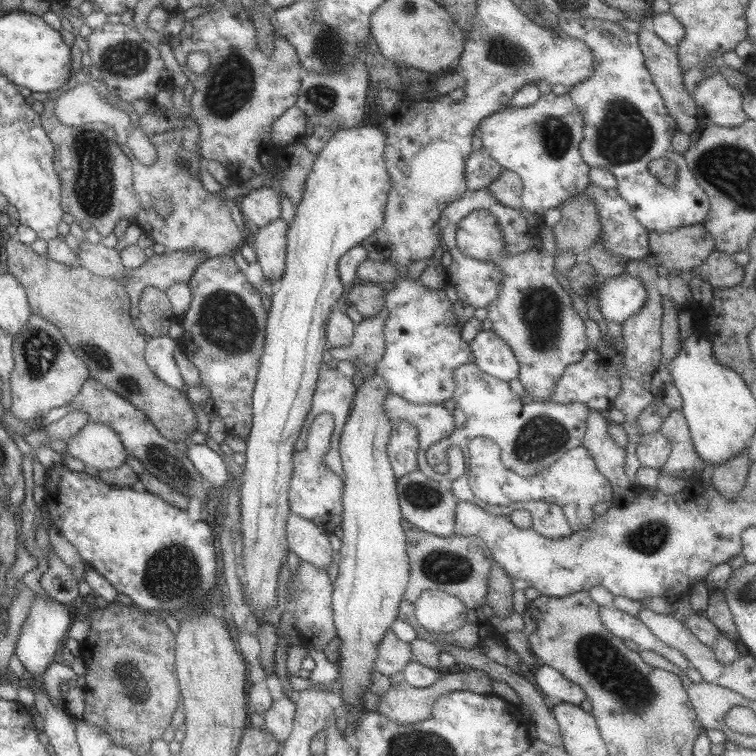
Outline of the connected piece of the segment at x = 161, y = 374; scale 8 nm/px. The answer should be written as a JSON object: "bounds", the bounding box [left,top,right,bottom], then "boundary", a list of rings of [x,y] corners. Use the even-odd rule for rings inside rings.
{"bounds":[144,335,185,390],"boundary":[[[167,335],[151,337],[144,346],[144,359],[161,382],[171,388],[183,390],[185,384],[172,357],[176,348],[177,342]]]}

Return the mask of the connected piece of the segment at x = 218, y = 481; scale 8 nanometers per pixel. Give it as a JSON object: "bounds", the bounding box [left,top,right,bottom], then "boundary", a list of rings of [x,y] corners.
{"bounds":[185,443,232,491],"boundary":[[[205,443],[187,445],[185,454],[196,468],[199,476],[210,485],[211,489],[221,486],[224,491],[232,474],[219,454],[207,447]]]}

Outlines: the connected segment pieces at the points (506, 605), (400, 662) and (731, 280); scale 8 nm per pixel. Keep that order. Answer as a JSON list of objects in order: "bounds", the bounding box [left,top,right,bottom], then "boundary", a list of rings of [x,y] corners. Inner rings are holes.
[{"bounds":[485,561,513,619],"boundary":[[[492,561],[485,602],[490,605],[493,614],[500,619],[508,618],[509,611],[513,609],[511,580],[512,578],[507,576],[507,573],[503,572],[495,561]]]},{"bounds":[372,628,412,677],"boundary":[[[390,628],[377,644],[372,670],[389,677],[401,673],[410,661],[412,661],[410,644],[398,640]]]},{"bounds":[697,249,743,288],"boundary":[[[717,249],[697,267],[701,279],[712,288],[728,288],[742,282],[743,266],[735,263],[733,255]]]}]

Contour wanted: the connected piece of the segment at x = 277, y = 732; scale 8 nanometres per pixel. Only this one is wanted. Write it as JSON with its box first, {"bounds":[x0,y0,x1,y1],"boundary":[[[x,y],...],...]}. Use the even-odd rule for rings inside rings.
{"bounds":[264,696,297,744],"boundary":[[[286,696],[272,702],[264,714],[264,727],[273,734],[279,744],[289,737],[297,704]]]}

